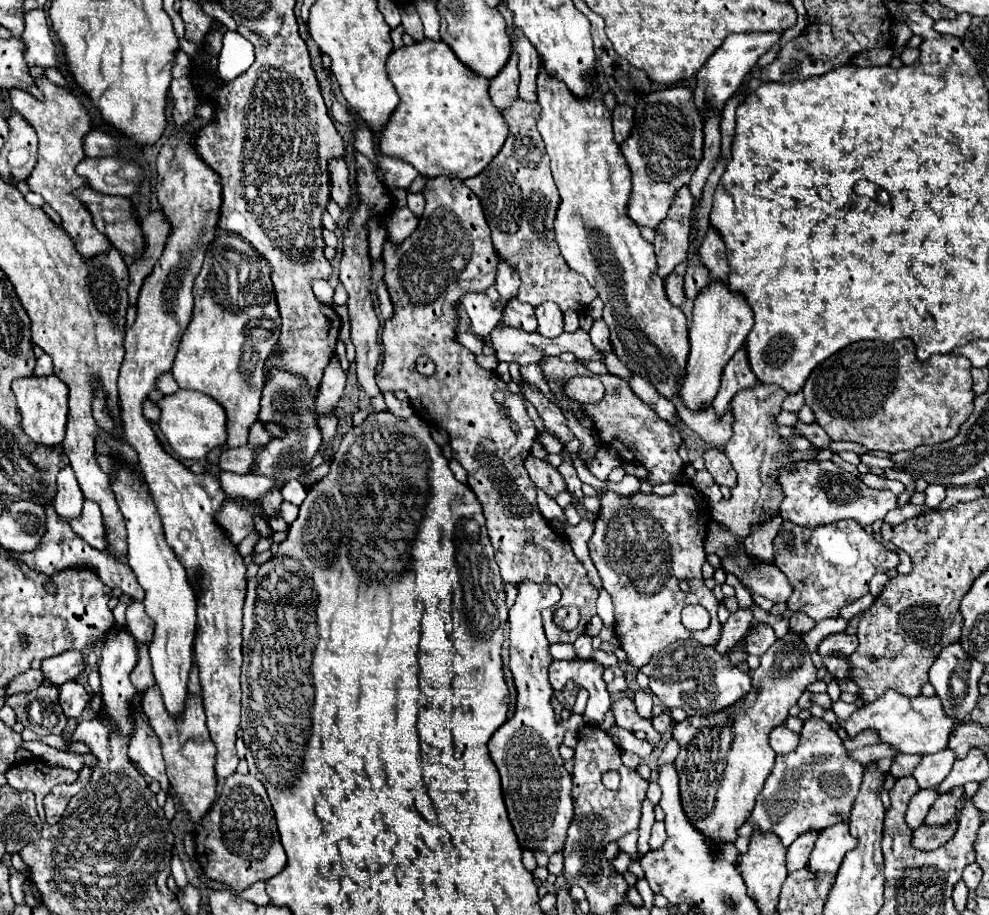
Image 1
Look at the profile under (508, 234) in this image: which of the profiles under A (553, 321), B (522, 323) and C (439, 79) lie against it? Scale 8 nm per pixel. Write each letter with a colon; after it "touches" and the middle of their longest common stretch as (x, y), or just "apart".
A: touches (550, 301)
B: touches (525, 302)
C: touches (499, 149)

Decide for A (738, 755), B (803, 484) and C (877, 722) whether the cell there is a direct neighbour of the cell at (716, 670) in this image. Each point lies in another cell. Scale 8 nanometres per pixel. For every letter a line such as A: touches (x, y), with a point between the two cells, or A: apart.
A: touches (728, 706)
B: apart
C: apart

